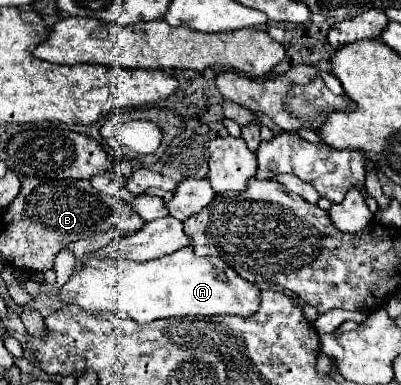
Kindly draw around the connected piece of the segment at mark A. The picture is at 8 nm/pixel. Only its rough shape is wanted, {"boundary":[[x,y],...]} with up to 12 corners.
{"boundary":[[193,247],[89,257],[63,303],[165,317],[253,315],[259,289]]}

